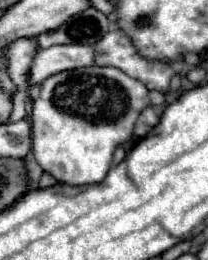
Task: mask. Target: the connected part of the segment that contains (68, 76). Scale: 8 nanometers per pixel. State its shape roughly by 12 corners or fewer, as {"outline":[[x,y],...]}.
{"outline":[[117,68],[59,72],[33,102],[35,160],[103,182],[151,106]]}

